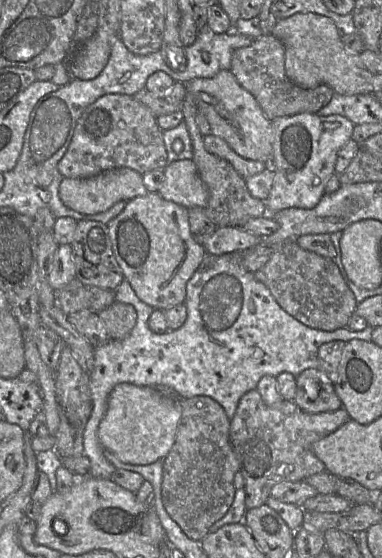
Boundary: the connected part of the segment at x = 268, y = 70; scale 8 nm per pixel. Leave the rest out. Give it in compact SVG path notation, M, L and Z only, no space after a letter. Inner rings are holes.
M263 34L249 46L236 49L232 54L230 71L239 84L256 98L270 121L300 113L317 113L330 102L334 94L328 85L305 89L290 81L285 72L284 45L273 35Z

